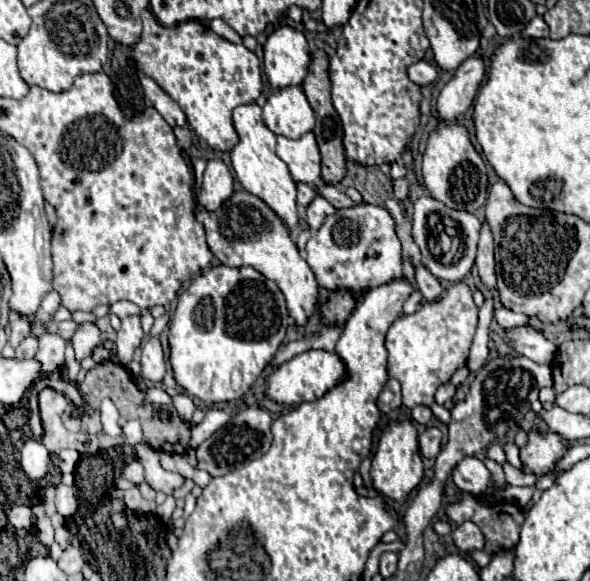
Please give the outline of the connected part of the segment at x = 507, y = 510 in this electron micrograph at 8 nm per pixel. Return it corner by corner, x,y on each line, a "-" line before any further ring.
462,494
460,502
448,506
450,520
458,526
472,520
486,536
486,552
496,554
502,548
514,548
520,536
520,526
524,522
524,512
512,502
500,502
496,506
484,506
480,498
472,494

